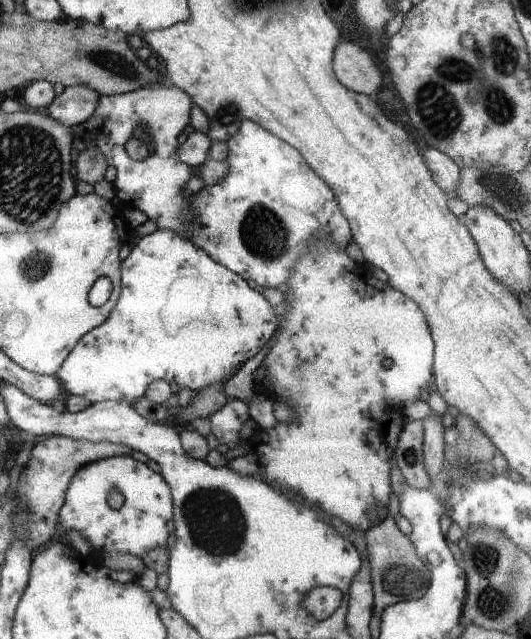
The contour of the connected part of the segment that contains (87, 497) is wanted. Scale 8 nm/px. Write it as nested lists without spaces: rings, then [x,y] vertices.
[[[128,455],[101,458],[81,466],[71,478],[65,495],[65,504],[61,507],[58,516],[59,526],[69,534],[81,534],[89,546],[102,553],[117,552],[121,554],[135,554],[143,557],[155,549],[165,549],[169,533],[174,530],[172,494],[167,482],[161,473],[157,473],[145,463],[137,461]]]

